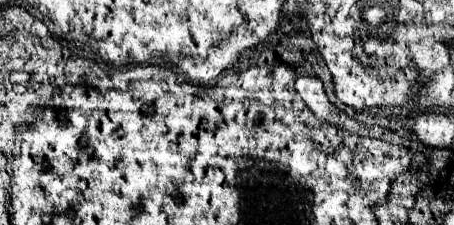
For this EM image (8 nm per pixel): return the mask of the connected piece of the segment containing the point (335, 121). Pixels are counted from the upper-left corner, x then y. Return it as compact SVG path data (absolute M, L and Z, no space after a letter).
M298 77L296 79L296 93L304 99L304 103L310 107L310 111L320 121L328 121L328 123L332 123L332 125L336 125L340 129L350 131L350 133L360 133L360 135L368 133L366 125L350 119L334 103L328 101L320 79L316 79L316 77Z

